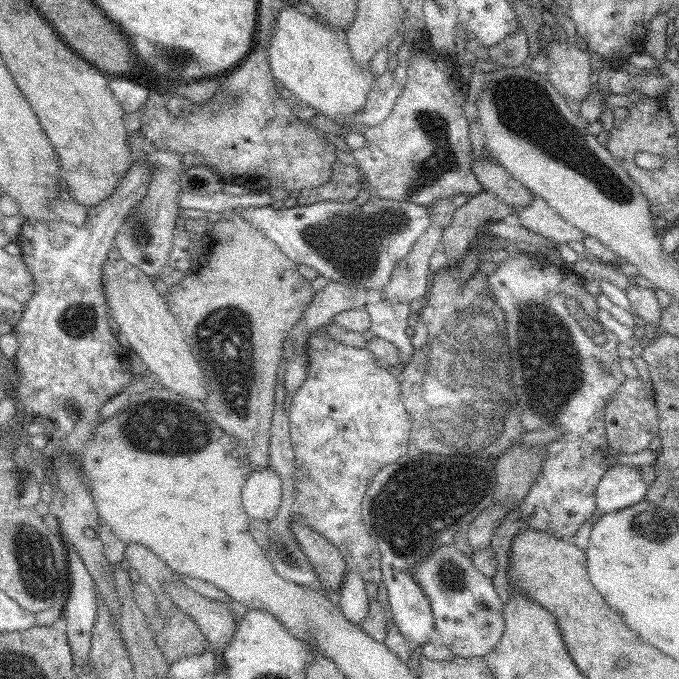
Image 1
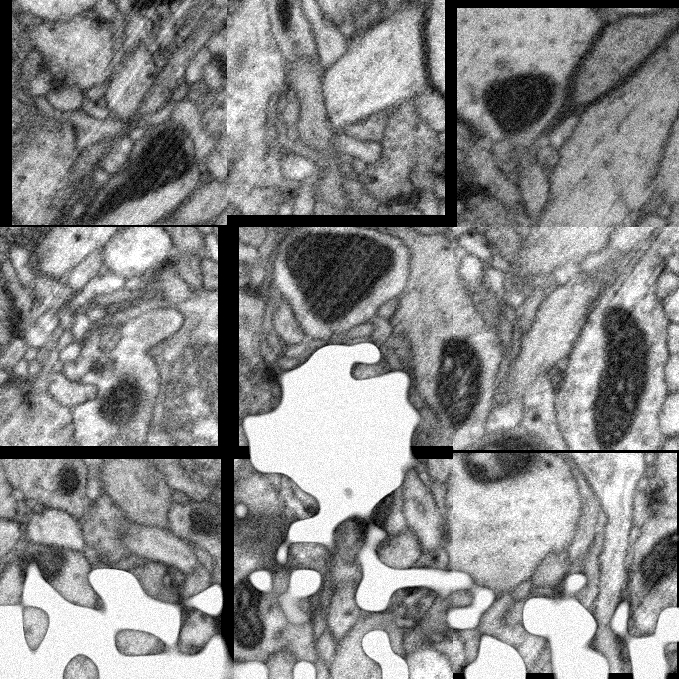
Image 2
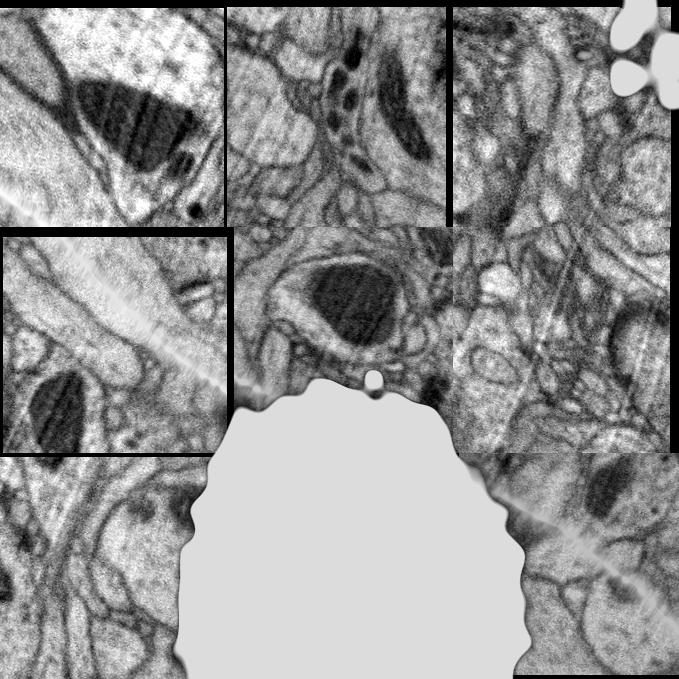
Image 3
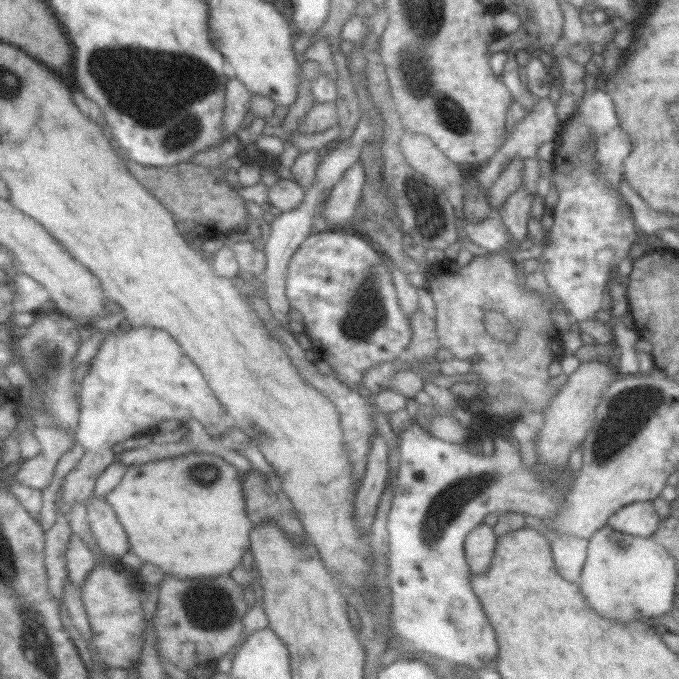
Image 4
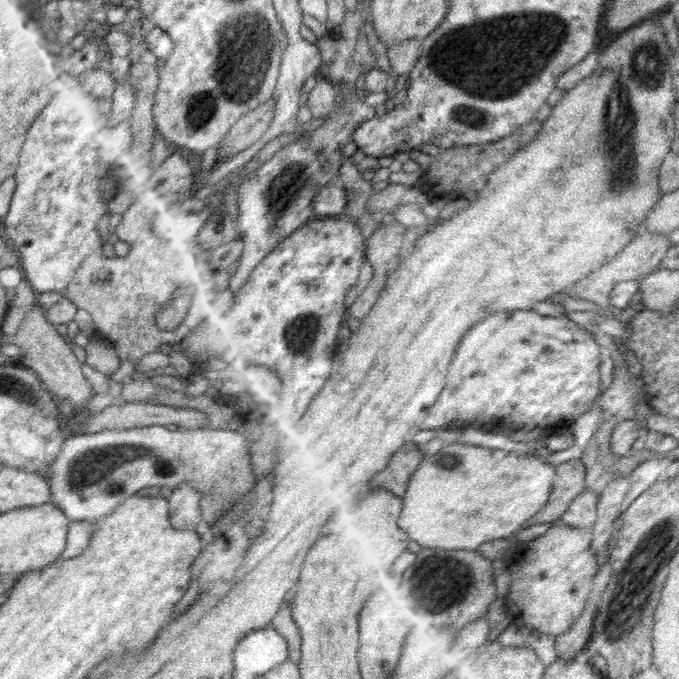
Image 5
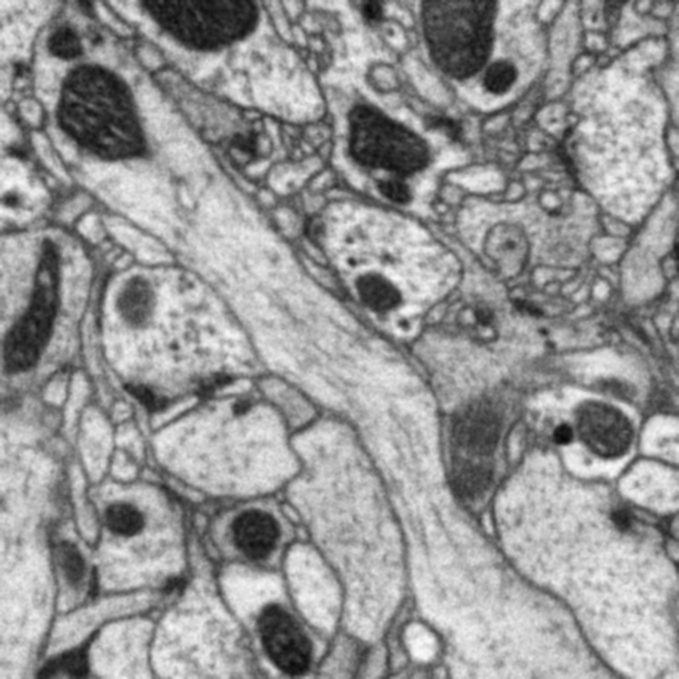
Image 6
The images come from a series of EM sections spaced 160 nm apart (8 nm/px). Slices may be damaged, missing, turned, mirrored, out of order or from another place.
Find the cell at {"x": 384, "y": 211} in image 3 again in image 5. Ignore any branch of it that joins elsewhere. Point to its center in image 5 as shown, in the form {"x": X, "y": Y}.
{"x": 243, "y": 135}

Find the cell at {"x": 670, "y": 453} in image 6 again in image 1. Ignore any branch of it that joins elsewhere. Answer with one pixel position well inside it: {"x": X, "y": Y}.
{"x": 623, "y": 486}

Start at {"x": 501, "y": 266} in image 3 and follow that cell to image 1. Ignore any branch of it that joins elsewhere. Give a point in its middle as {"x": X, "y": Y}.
{"x": 538, "y": 217}

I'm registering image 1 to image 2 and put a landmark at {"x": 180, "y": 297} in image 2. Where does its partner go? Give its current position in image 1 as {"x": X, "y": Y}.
{"x": 492, "y": 263}

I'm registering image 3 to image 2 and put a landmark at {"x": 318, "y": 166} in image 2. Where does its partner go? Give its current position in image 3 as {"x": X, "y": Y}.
{"x": 330, "y": 220}

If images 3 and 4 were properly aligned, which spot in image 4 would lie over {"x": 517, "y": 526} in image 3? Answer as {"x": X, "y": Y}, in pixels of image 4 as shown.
{"x": 509, "y": 500}

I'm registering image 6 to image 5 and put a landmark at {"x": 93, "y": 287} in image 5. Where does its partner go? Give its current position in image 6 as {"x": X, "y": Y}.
{"x": 588, "y": 231}

